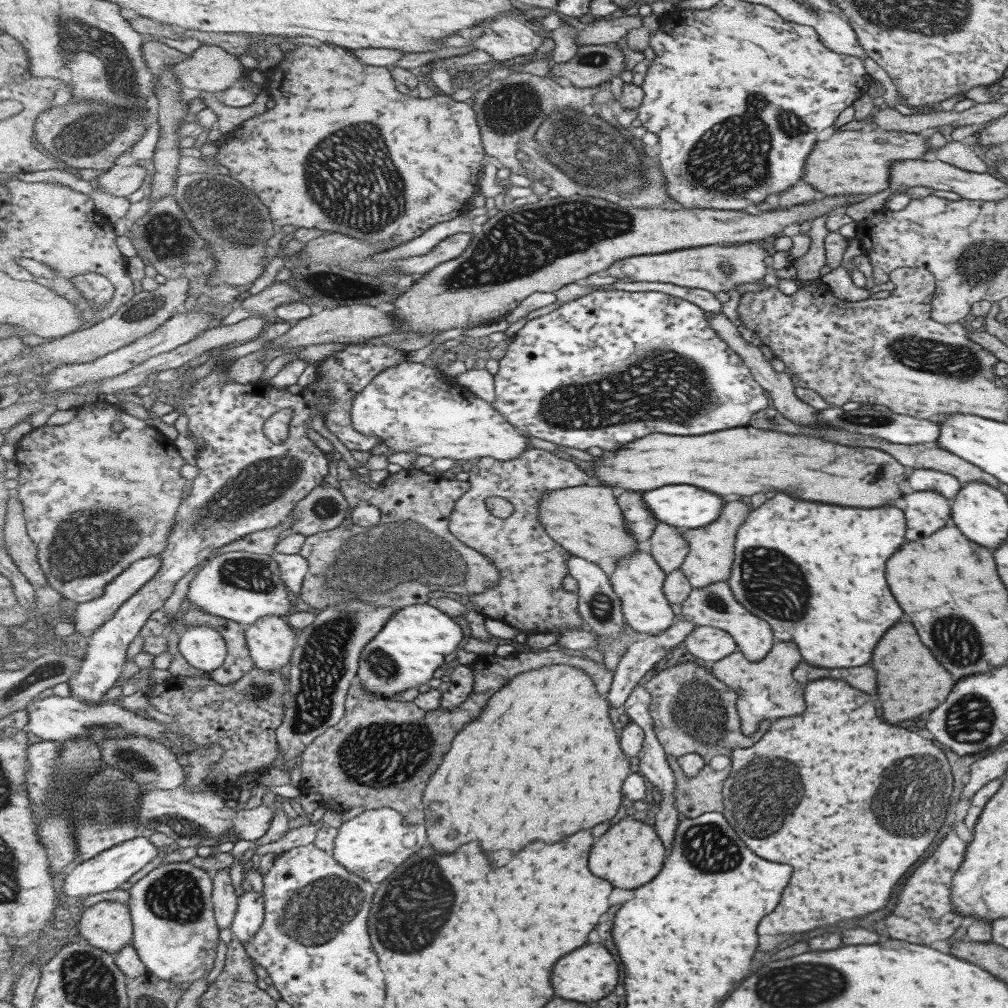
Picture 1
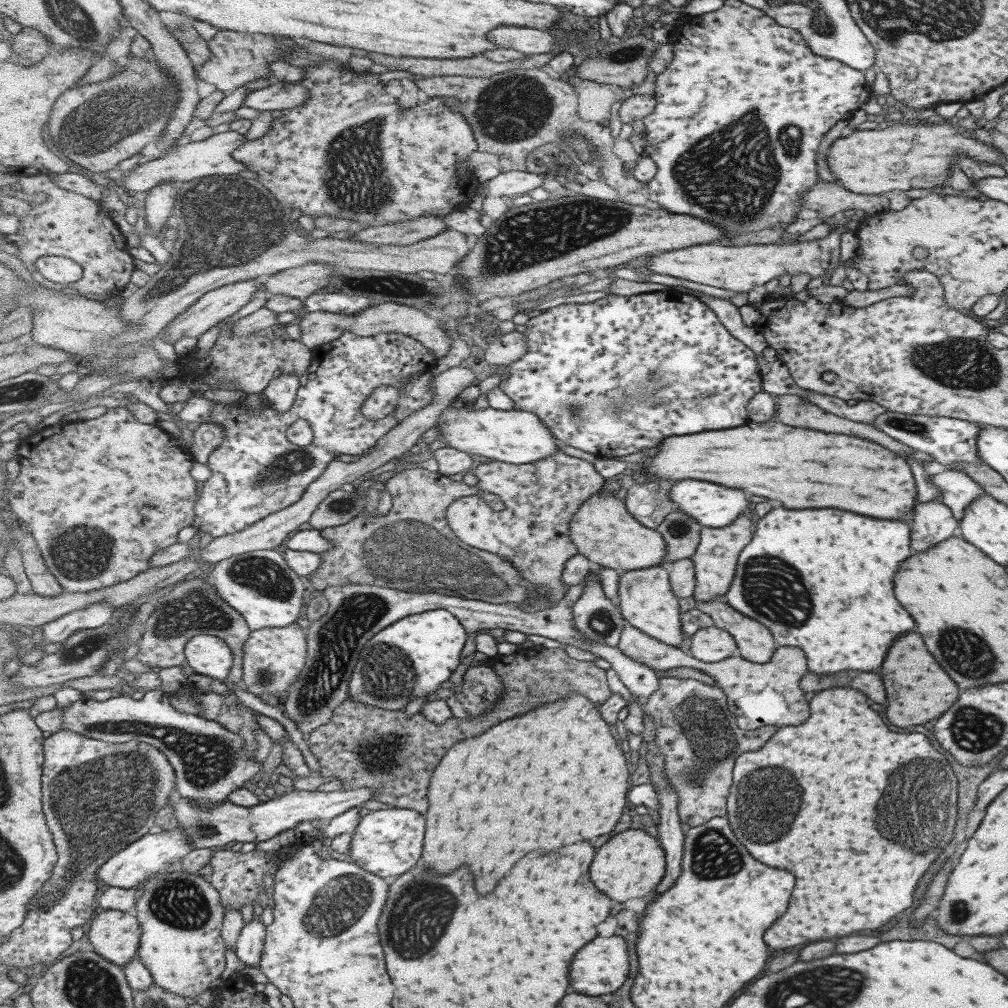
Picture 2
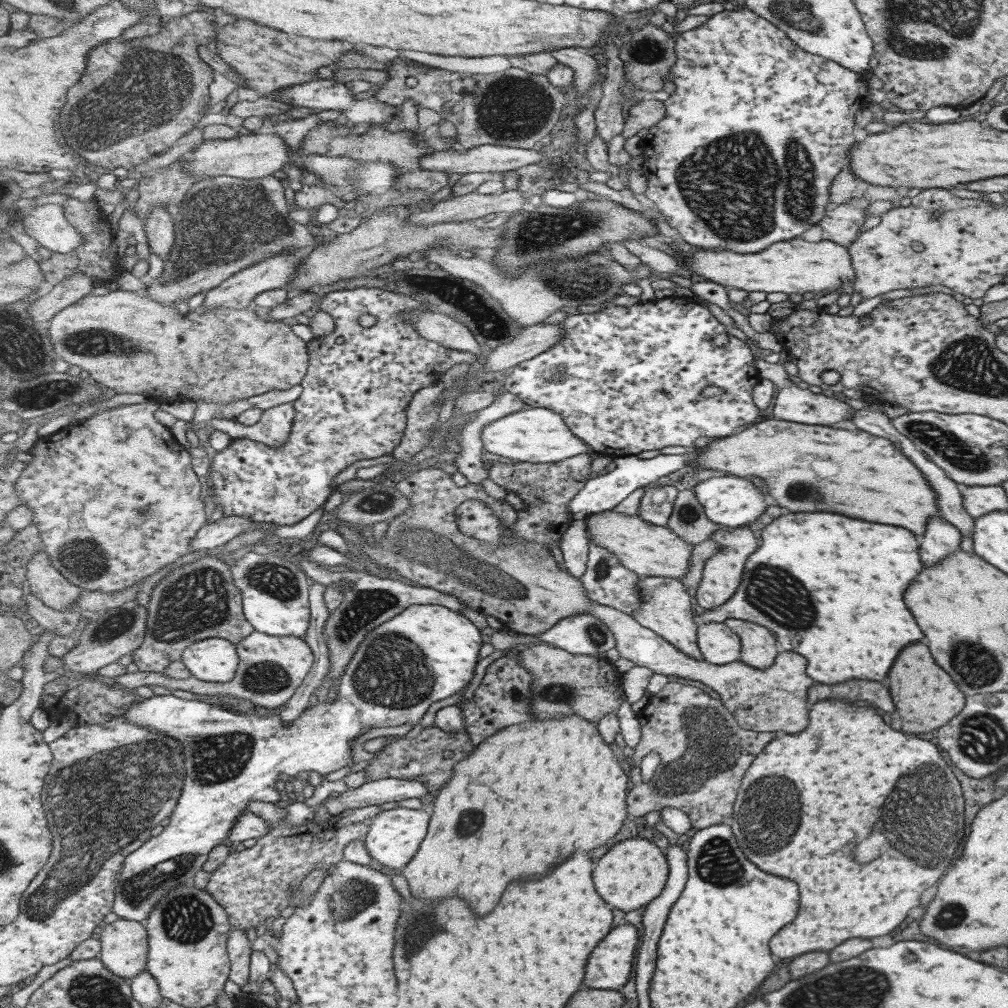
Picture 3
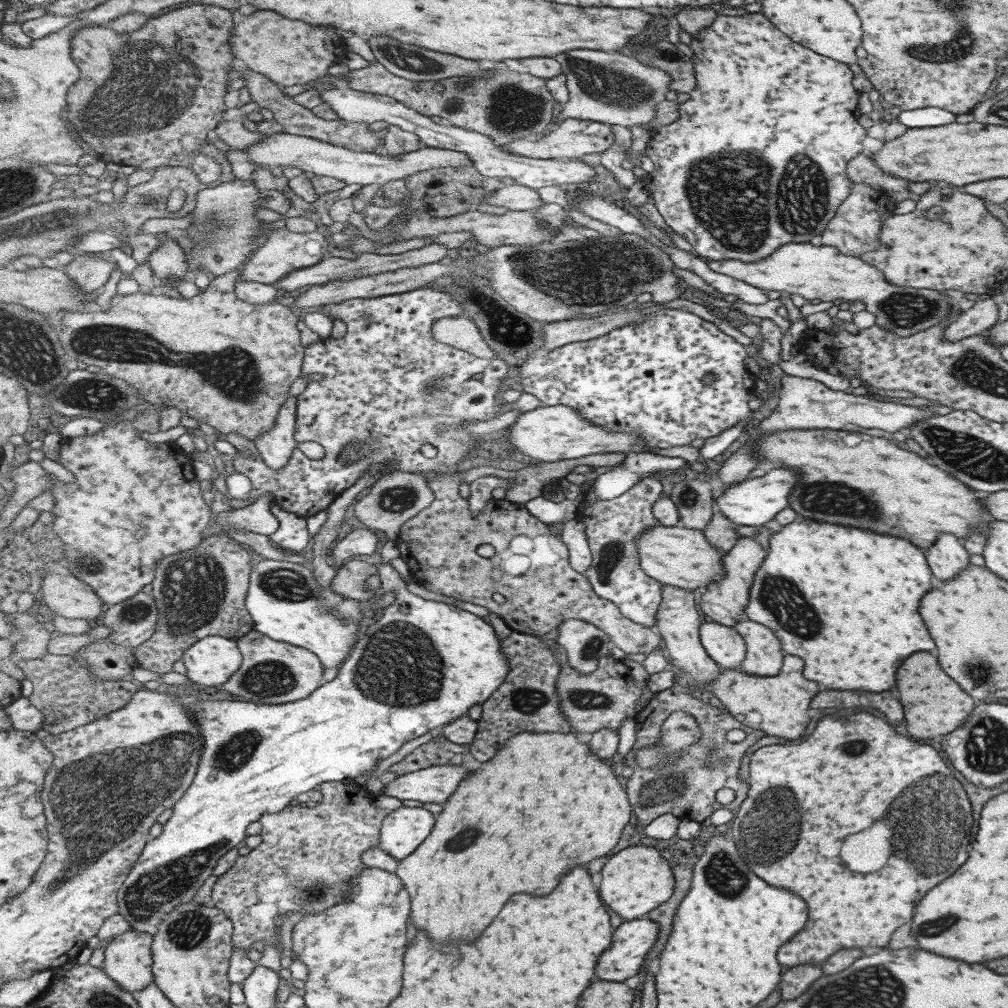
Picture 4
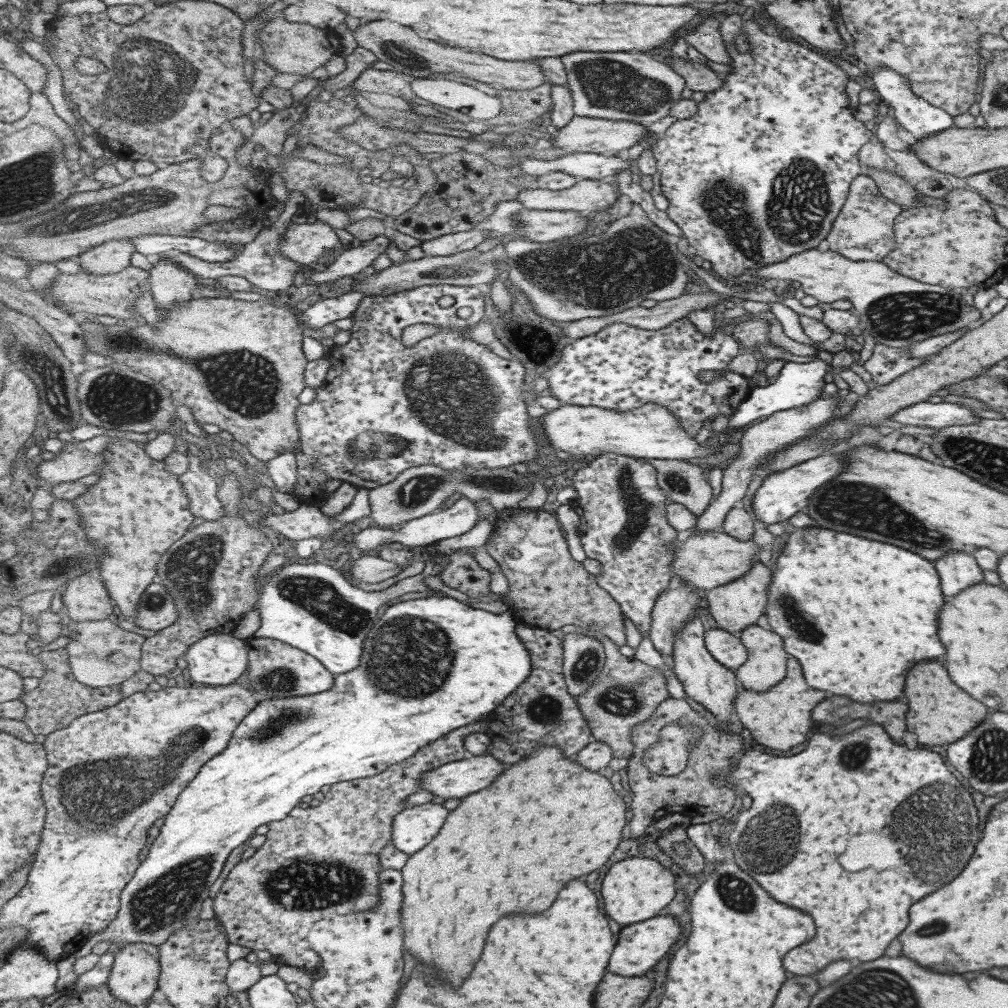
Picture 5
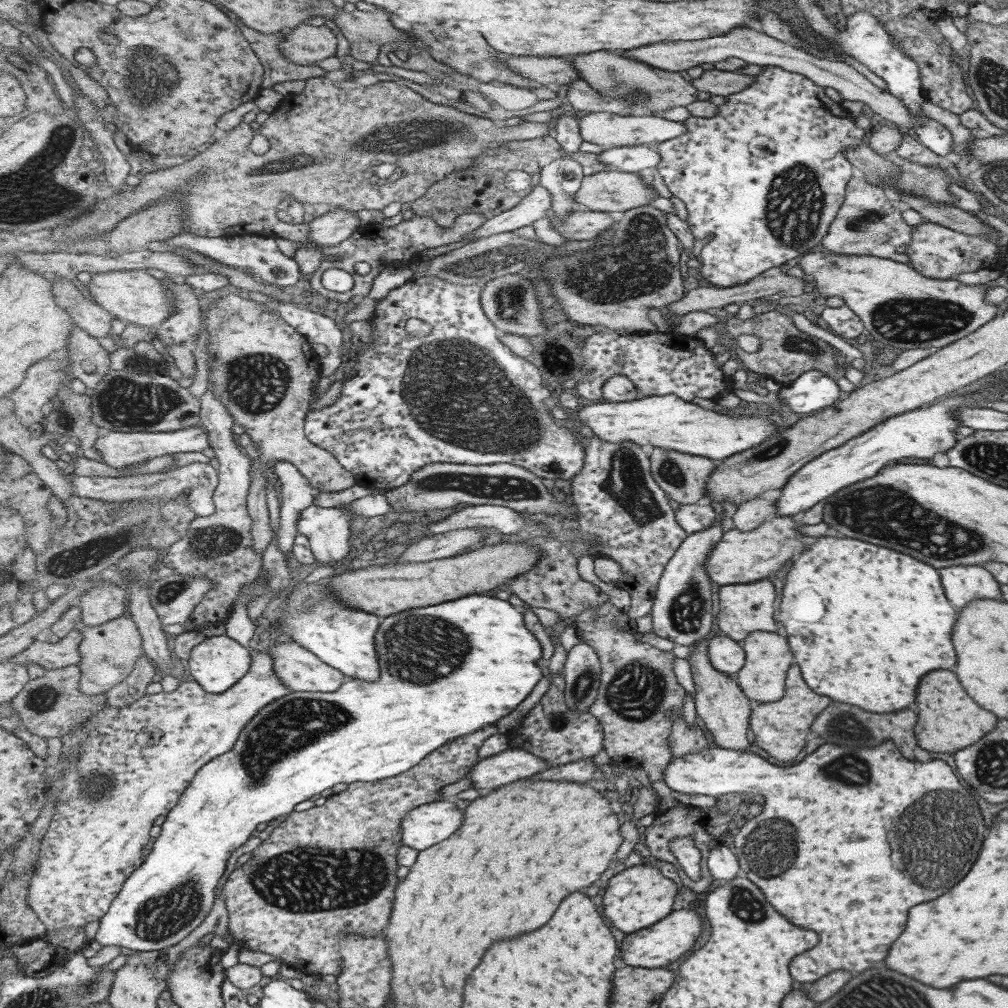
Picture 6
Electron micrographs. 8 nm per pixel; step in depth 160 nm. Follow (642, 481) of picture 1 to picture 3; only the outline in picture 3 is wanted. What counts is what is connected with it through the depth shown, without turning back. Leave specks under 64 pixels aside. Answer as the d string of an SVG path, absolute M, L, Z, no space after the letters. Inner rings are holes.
M781 419L760 420L744 428L735 436L702 442L694 456L694 466L703 470L719 470L726 474L747 478L761 478L767 494L791 512L835 512L867 522L891 524L907 528L913 534L923 534L923 526L931 518L941 518L936 507L936 496L921 471L886 438L869 434L854 427L837 429L832 426L808 425ZM795 484L803 488L795 494Z

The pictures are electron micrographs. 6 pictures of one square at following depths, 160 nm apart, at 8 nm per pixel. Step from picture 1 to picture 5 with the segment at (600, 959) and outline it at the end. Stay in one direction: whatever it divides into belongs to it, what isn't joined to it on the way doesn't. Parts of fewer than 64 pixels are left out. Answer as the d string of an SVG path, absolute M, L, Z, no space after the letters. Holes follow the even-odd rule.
M659 915L654 919L635 923L631 928L623 928L615 956L611 958L611 972L621 976L643 976L647 974L683 936L683 928L677 916Z

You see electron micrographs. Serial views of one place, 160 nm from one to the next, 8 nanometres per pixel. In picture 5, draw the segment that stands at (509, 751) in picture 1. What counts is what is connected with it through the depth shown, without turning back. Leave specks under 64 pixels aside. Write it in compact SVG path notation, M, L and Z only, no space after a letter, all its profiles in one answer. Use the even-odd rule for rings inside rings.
M548 745L547 748L539 748L539 752L535 752L535 756L529 756L527 760L513 764L507 772L503 772L499 776L499 780L495 780L495 784L491 784L491 788L485 788L483 792L477 792L475 796L469 795L460 799L459 808L456 807L450 811L450 816L437 838L433 839L419 853L411 855L410 861L401 869L404 878L405 897L402 926L407 932L407 950L413 952L421 962L435 964L439 968L439 976L449 978L447 982L451 982L457 988L457 986L463 984L461 978L467 978L471 974L471 970L475 968L475 962L481 958L483 948L487 944L489 930L497 920L501 920L505 914L511 914L511 912L539 914L539 912L551 908L551 904L555 902L555 898L559 896L559 892L565 888L567 882L603 868L609 862L611 854L621 844L625 826L629 822L627 804L621 802L623 796L620 796L617 790L613 788L610 778L605 777L600 771L595 772L581 766L576 758L563 756L561 748Z

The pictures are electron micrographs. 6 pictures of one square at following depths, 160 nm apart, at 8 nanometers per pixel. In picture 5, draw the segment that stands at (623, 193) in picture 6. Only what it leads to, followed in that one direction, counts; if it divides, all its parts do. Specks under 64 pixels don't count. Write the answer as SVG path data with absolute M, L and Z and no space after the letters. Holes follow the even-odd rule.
M580 179L568 189L521 189L516 200L529 210L575 210L592 215L617 201L619 186L611 179Z

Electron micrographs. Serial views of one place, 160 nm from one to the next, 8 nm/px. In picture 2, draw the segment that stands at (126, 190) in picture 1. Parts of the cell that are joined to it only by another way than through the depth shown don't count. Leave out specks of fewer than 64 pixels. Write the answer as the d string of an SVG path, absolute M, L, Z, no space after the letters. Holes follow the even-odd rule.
M224 130L223 133L211 135L207 140L201 142L184 142L177 146L176 150L161 155L158 159L153 159L150 162L141 161L124 178L124 186L128 191L147 193L165 181L184 183L206 176L249 174L248 166L232 157L233 152L247 141L249 140L245 138L244 134Z

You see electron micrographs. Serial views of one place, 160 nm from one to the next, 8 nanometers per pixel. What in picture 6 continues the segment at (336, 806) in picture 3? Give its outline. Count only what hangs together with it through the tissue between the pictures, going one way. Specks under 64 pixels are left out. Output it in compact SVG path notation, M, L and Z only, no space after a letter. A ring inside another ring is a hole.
M521 748L509 749L489 758L480 758L468 777L473 782L473 789L495 790L535 776L545 768L551 768L547 764L546 760L534 753L523 751Z

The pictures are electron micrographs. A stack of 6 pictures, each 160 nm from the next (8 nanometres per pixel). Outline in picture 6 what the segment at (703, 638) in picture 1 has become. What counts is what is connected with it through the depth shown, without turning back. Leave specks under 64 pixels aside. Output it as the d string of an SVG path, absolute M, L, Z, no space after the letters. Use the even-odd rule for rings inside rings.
M719 634L708 640L707 652L710 653L710 663L719 672L735 676L743 666L744 652L737 642L733 642L725 634Z

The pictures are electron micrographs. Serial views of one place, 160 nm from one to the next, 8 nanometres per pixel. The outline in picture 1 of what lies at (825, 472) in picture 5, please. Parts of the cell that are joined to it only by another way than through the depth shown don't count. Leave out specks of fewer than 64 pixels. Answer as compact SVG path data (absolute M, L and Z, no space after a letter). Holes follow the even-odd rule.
M671 484L671 486L646 491L645 499L660 523L667 523L683 530L705 527L707 524L714 523L725 506L721 496L707 492L703 488L697 488L693 484Z

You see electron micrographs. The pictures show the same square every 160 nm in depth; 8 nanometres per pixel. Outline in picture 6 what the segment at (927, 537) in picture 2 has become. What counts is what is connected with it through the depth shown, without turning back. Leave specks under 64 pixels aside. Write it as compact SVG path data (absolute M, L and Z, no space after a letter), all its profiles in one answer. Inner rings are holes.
M981 564L943 567L937 572L946 599L959 609L975 599L1003 601L998 582Z

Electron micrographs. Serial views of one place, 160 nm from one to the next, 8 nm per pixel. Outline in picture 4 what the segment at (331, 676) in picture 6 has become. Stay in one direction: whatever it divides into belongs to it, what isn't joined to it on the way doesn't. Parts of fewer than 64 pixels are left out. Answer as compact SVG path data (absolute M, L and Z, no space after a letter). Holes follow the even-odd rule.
M257 629L237 641L244 656L242 667L216 690L225 690L229 696L239 696L243 701L257 704L287 704L313 695L325 683L324 664L311 649L273 640Z

